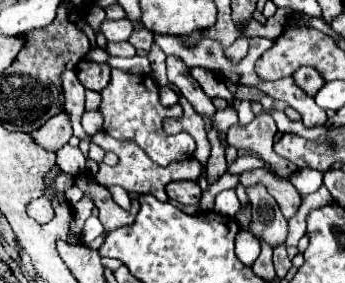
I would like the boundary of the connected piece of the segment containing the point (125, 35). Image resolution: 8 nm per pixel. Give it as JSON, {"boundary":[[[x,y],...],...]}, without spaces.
{"boundary":[[[128,18],[114,20],[114,26],[106,24],[106,28],[104,28],[104,32],[106,32],[108,36],[114,34],[114,42],[124,42],[124,40],[128,40],[130,34],[132,34],[132,30],[134,30],[134,26],[132,26],[132,22],[130,22]]]}

